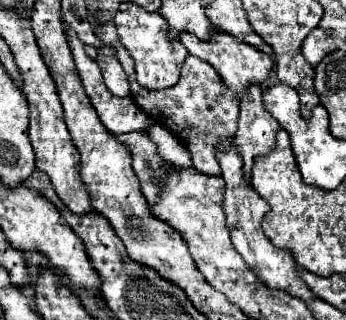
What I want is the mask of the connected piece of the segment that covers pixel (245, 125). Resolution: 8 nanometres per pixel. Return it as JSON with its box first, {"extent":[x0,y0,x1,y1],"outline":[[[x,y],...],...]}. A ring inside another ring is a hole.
{"extent":[235,86,279,180],"outline":[[[251,86],[251,90],[241,98],[239,128],[235,134],[235,144],[243,156],[243,172],[247,180],[251,178],[255,158],[273,150],[277,132],[279,124],[275,124],[275,118],[263,108],[261,86]]]}

